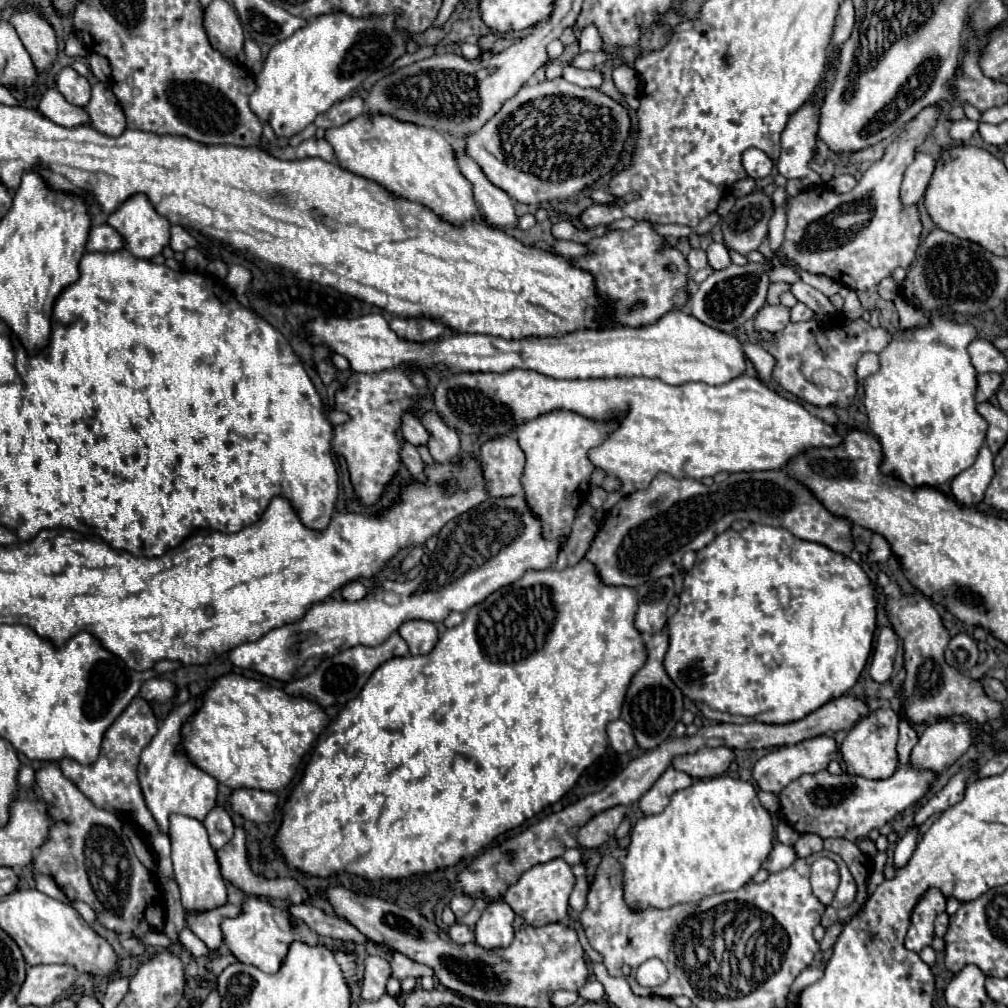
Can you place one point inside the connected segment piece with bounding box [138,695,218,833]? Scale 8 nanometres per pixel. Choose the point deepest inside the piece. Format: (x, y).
(171, 783)

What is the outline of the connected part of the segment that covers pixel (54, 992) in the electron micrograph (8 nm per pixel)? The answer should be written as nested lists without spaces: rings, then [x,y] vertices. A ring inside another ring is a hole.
[[[70,965],[30,967],[16,1001],[18,1005],[48,1007],[74,987],[78,975],[80,973],[76,971],[76,967]]]

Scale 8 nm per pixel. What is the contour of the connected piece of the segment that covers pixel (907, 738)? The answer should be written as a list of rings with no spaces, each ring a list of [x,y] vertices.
[[[902,719],[900,721],[900,737],[898,737],[898,763],[900,765],[908,765],[910,751],[916,743],[918,743],[918,735],[916,735],[914,727],[906,719]]]

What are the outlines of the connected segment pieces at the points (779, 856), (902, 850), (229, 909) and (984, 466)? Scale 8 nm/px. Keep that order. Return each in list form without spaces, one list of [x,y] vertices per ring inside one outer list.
[[[776,843],[772,853],[768,855],[768,859],[764,861],[764,869],[768,869],[770,873],[778,873],[786,867],[790,867],[796,861],[798,855],[794,855],[794,845],[784,845],[784,843]]]
[[[918,827],[916,829],[910,829],[896,845],[896,851],[894,851],[894,869],[902,869],[906,867],[912,851],[916,849],[916,833],[918,833]]]
[[[222,905],[210,911],[196,911],[196,913],[186,913],[186,927],[202,939],[210,949],[220,949],[222,947],[222,931],[220,923],[226,917],[236,917],[240,913],[240,907],[236,905]]]
[[[984,445],[974,461],[972,467],[968,467],[966,471],[962,471],[960,475],[956,475],[952,479],[952,495],[960,505],[966,507],[974,507],[984,499],[984,491],[988,487],[988,483],[994,477],[994,455],[990,453],[990,449]]]

